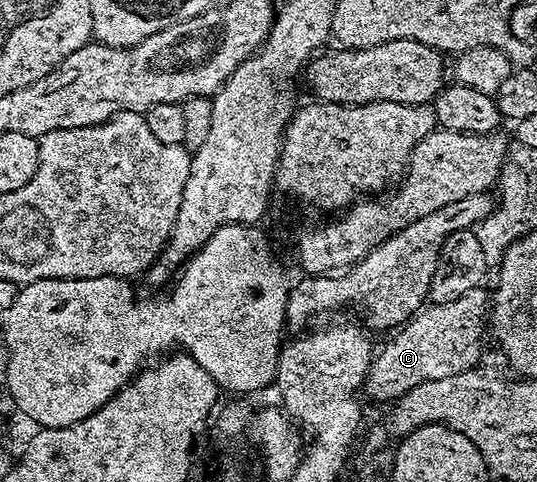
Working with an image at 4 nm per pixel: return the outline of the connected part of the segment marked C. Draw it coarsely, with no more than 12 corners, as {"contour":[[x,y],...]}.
{"contour":[[488,291],[430,303],[370,360],[364,391],[397,401],[479,366]]}

